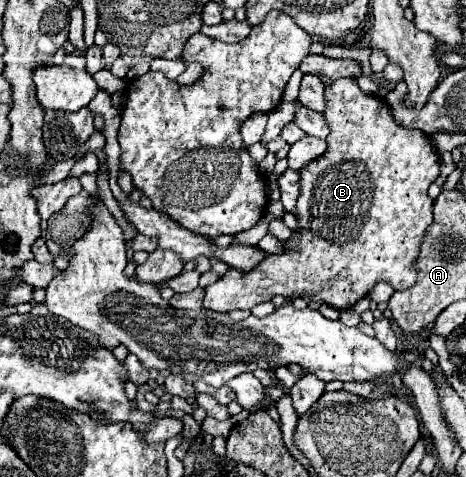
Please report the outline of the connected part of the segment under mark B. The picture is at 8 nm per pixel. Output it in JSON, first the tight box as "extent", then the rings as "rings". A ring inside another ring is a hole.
{"extent":[203,78,441,312],"rings":[[[339,78],[325,90],[327,110],[323,112],[331,136],[327,136],[327,156],[315,160],[311,168],[301,172],[301,196],[297,200],[299,232],[283,242],[287,252],[281,256],[267,254],[267,260],[255,268],[255,272],[231,272],[205,288],[203,308],[213,312],[251,310],[257,304],[269,302],[273,296],[299,294],[309,302],[325,302],[337,310],[351,308],[357,300],[369,294],[377,280],[387,280],[395,290],[415,284],[413,260],[419,254],[425,230],[433,222],[433,200],[427,196],[427,188],[439,176],[441,158],[437,148],[429,142],[429,136],[415,128],[399,128],[391,120],[391,108],[377,96],[363,94],[355,80]]]}

